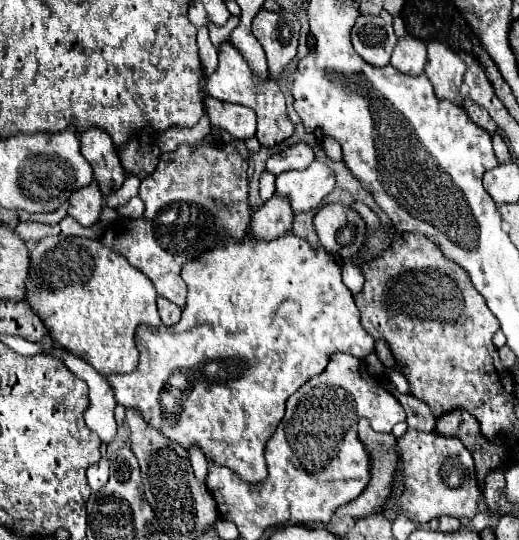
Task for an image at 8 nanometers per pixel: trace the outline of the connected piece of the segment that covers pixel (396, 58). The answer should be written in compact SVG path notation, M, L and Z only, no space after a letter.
M412 36L398 40L390 64L402 74L420 76L426 66L426 44L422 44L422 40L414 40Z

